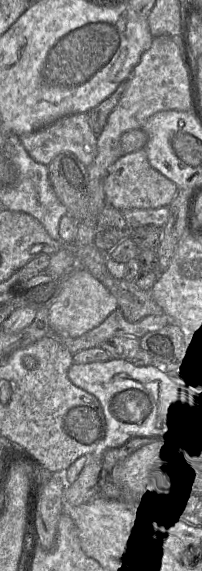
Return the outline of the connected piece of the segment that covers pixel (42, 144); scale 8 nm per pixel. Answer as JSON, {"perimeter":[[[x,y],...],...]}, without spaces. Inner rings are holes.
{"perimeter":[[[78,113],[58,119],[38,131],[19,136],[20,142],[36,162],[49,165],[62,152],[73,153],[85,166],[89,166],[97,154],[97,135],[93,132],[88,113]]]}

